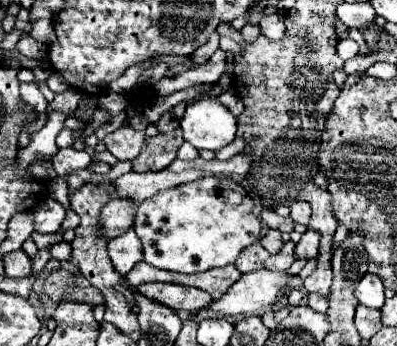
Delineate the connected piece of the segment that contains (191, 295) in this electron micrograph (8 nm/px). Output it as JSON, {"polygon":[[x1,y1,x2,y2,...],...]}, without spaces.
{"polygon":[[143,283,137,287,137,291,151,301,167,305,173,311,187,309,187,311,195,313,211,301,211,297,201,289,185,287,185,285,173,285,173,283]]}

